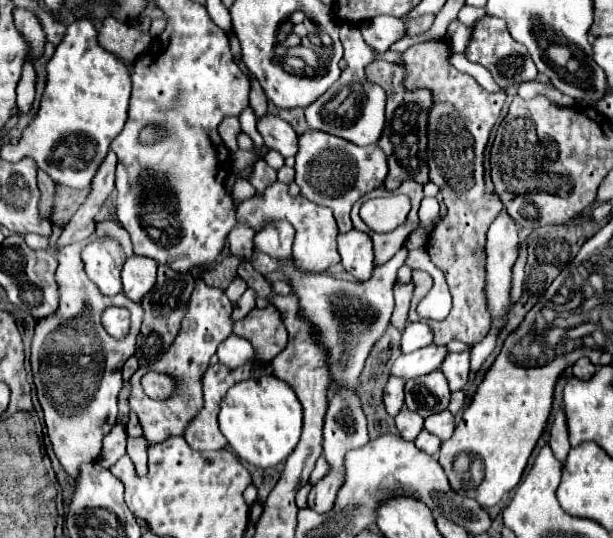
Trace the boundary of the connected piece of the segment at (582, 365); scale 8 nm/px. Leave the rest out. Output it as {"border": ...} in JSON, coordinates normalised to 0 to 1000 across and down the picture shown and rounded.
{"border":[[[948,665],[948,669],[938,673],[938,680],[935,680],[935,695],[938,695],[941,703],[948,703],[948,706],[961,706],[961,703],[967,703],[971,688],[974,688],[974,684],[971,684],[958,665]]]}

